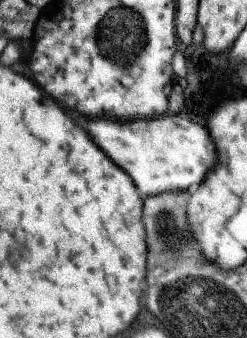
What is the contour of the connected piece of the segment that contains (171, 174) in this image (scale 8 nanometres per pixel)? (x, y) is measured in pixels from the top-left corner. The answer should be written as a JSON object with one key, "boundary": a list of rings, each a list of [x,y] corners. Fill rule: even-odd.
{"boundary":[[[171,115],[162,116],[156,119],[140,119],[129,123],[116,120],[92,120],[90,122],[90,136],[98,140],[100,148],[120,166],[130,172],[138,188],[142,188],[142,196],[156,196],[156,194],[166,194],[166,192],[188,192],[200,187],[206,180],[206,176],[217,167],[218,146],[214,142],[210,130],[206,128],[206,123],[198,124],[196,120],[188,120],[182,116]]]}

